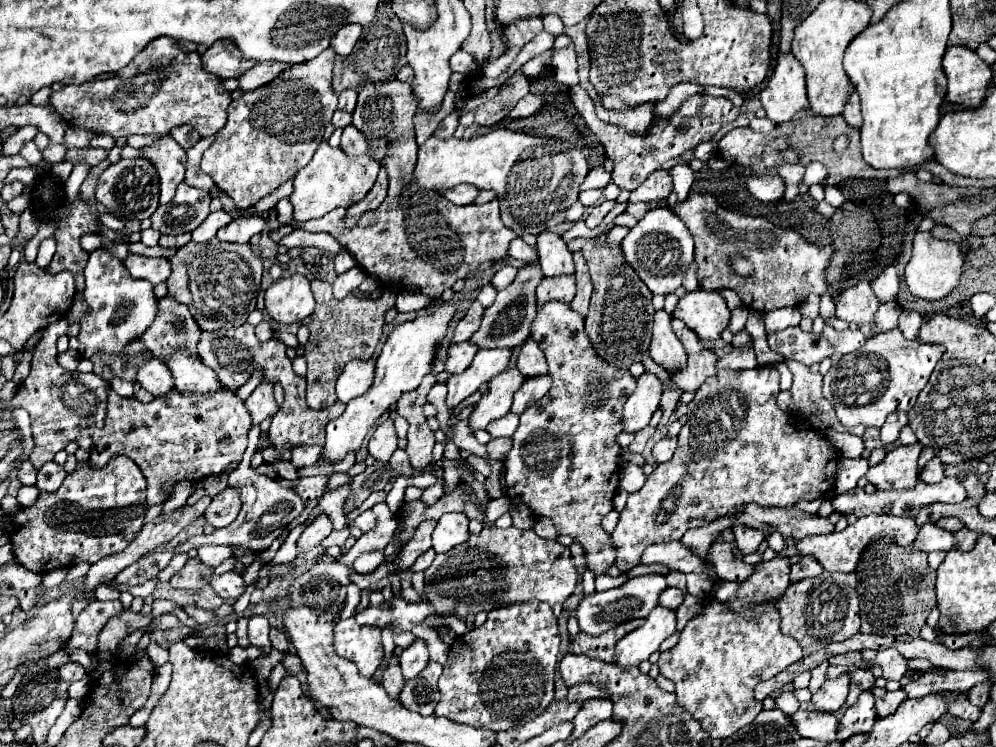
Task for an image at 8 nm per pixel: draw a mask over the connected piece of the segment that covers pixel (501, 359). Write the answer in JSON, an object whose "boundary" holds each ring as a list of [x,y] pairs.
{"boundary":[[[508,348],[478,350],[468,370],[464,370],[462,374],[454,374],[446,380],[446,386],[448,386],[446,406],[450,410],[456,408],[464,398],[474,394],[482,384],[490,382],[494,376],[504,372],[504,368],[510,362],[510,356],[512,356],[512,350]]]}

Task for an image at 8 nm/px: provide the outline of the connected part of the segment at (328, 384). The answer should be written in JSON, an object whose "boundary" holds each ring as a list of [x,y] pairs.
{"boundary":[[[320,278],[312,280],[312,292],[316,298],[316,310],[310,316],[310,340],[304,346],[304,358],[308,362],[308,392],[306,392],[306,402],[312,410],[322,410],[328,408],[336,402],[334,394],[334,384],[350,360],[368,360],[380,340],[382,326],[384,326],[384,314],[394,306],[396,294],[386,290],[380,298],[370,300],[370,298],[358,298],[356,294],[348,294],[342,300],[336,300],[332,296],[332,286]]]}

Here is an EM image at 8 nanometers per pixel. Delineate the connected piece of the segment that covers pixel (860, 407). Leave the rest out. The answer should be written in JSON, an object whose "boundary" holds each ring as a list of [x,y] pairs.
{"boundary":[[[900,328],[880,332],[866,340],[866,344],[852,354],[844,354],[840,364],[834,364],[824,374],[822,396],[834,406],[836,418],[842,426],[854,428],[858,424],[880,428],[888,414],[908,412],[920,390],[926,386],[936,362],[942,358],[944,348],[906,340]]]}

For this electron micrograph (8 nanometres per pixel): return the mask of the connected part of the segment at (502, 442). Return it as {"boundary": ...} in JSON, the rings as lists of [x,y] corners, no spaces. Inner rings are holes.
{"boundary":[[[492,438],[492,440],[488,442],[488,454],[490,454],[490,458],[494,458],[494,460],[504,460],[508,452],[510,452],[510,448],[508,448],[508,438]]]}

